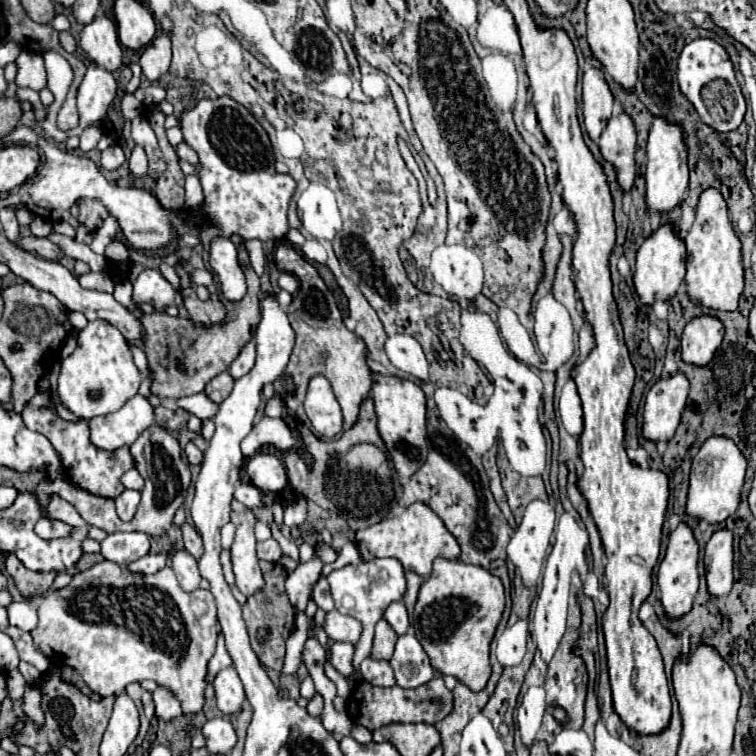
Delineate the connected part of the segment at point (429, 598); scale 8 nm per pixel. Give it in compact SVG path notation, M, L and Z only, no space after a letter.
M443 557L433 561L431 577L421 585L419 599L413 611L413 627L417 631L417 639L423 645L425 653L431 659L431 665L443 675L453 675L461 683L465 683L471 691L481 691L491 677L491 661L489 661L489 645L495 635L495 629L501 621L505 609L505 589L499 577L491 575L487 569L479 565L467 565L461 561L447 561Z

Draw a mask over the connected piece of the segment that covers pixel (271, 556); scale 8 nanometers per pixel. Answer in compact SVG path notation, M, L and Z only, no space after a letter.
M271 537L271 539L267 539L267 541L261 541L261 543L257 543L257 557L259 559L265 559L265 561L279 561L281 559L281 547L279 547L279 543Z

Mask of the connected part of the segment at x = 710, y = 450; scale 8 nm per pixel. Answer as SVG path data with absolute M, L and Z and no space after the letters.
M709 437L691 463L691 485L687 495L687 513L709 523L721 523L735 513L743 489L747 459L729 437Z

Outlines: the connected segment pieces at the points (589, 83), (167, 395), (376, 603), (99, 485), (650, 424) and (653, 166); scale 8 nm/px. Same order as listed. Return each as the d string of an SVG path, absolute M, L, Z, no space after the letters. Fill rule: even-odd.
M587 69L583 75L583 119L593 141L599 139L607 119L613 113L613 93L601 69Z
M231 235L231 241L239 249L239 265L247 277L247 295L243 301L233 305L231 319L217 323L217 325L195 325L191 319L173 319L167 313L151 313L143 315L143 339L145 339L145 353L149 359L149 369L155 373L151 391L159 399L181 399L185 395L195 395L205 389L205 385L219 373L227 371L231 361L239 355L245 343L255 335L259 323L259 277L249 265L249 255L245 251L243 239L239 235ZM181 361L185 371L179 371L175 363Z
M375 559L375 561L361 563L357 567L347 565L343 569L337 569L327 577L327 581L331 585L331 595L333 595L337 611L345 613L345 615L351 615L351 617L355 617L363 623L363 635L361 635L361 641L359 641L359 645L355 649L355 655L353 655L353 669L355 671L347 677L349 687L353 689L361 681L359 665L361 665L363 659L369 657L369 651L371 651L373 627L385 615L385 609L393 601L403 599L403 595L407 591L407 577L405 577L405 569L403 569L403 565L399 565L399 561L395 561L395 559Z
M37 389L35 397L27 403L27 409L23 409L21 413L25 425L41 435L45 435L51 445L55 447L55 451L61 457L63 463L63 475L69 477L69 481L93 495L99 497L119 497L123 493L123 483L121 483L121 475L129 469L135 467L135 459L131 457L131 451L127 447L123 449L115 449L115 451L103 451L103 449L95 449L95 445L91 445L89 439L89 429L87 429L87 419L79 419L79 421L63 421L53 409L51 409L51 399L49 393L45 389Z
M683 373L659 379L647 393L643 411L643 435L651 441L669 441L679 425L689 393Z
M655 117L647 141L647 207L659 213L671 211L685 197L685 189L689 183L689 167L687 167L687 145L683 141L683 129L671 123L665 117Z

